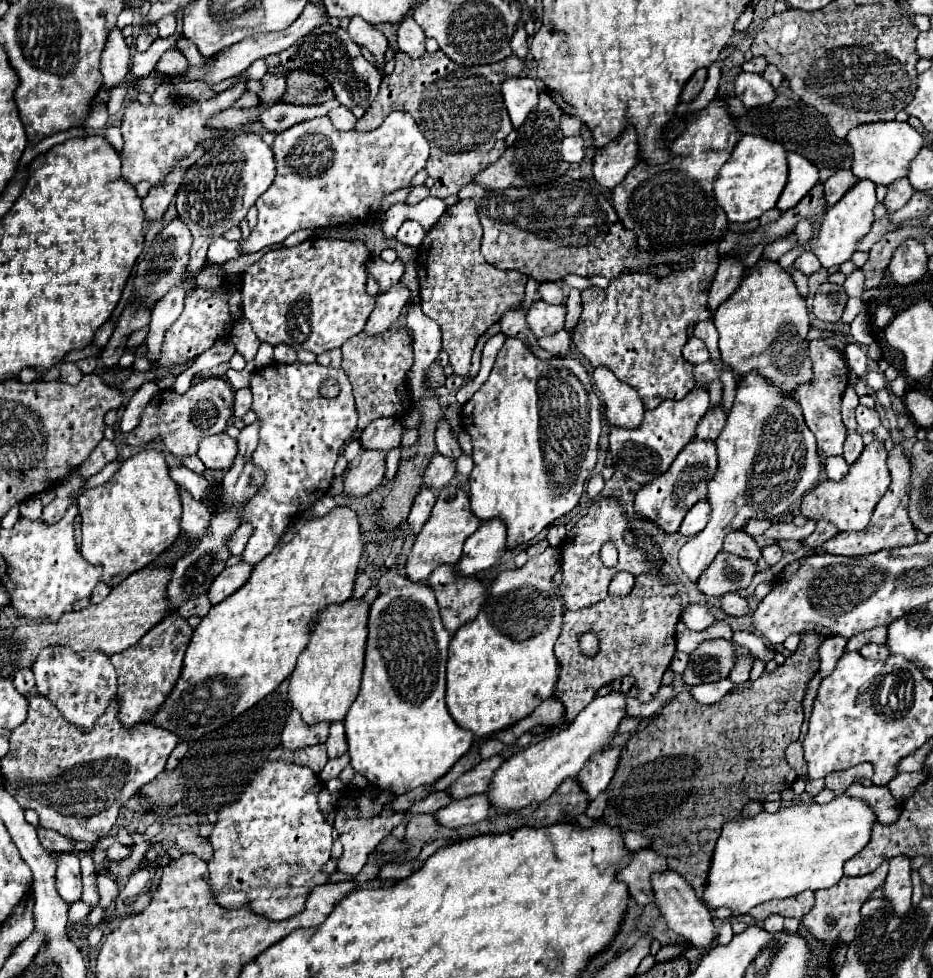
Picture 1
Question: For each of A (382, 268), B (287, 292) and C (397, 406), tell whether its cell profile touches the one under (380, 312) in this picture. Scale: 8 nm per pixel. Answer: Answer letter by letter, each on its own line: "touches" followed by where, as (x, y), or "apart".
A: touches (389, 287)
B: touches (369, 314)
C: touches (376, 334)

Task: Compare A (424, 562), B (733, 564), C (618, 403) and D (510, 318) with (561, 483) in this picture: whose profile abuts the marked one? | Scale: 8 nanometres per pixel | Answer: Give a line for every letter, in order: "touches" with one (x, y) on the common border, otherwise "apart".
A: touches (470, 506)
B: apart
C: touches (597, 393)
D: touches (528, 347)

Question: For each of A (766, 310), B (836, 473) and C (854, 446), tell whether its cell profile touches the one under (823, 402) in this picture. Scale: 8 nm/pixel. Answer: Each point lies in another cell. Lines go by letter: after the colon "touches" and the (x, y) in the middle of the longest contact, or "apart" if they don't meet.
A: touches (810, 369)
B: touches (832, 455)
C: touches (843, 442)

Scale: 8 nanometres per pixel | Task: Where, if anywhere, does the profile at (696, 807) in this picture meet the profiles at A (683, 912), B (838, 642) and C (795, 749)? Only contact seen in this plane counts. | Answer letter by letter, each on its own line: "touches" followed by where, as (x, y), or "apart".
A: touches (686, 882)
B: touches (818, 654)
C: touches (786, 759)

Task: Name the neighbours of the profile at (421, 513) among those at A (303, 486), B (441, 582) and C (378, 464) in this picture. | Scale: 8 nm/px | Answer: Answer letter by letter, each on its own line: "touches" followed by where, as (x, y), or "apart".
A: apart
B: apart
C: apart

